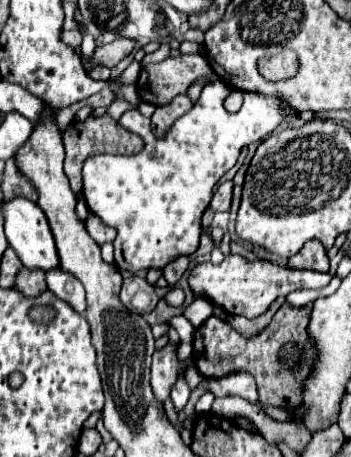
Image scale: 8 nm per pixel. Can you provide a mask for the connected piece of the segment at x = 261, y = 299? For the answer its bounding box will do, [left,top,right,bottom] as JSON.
[189,255,329,319]

